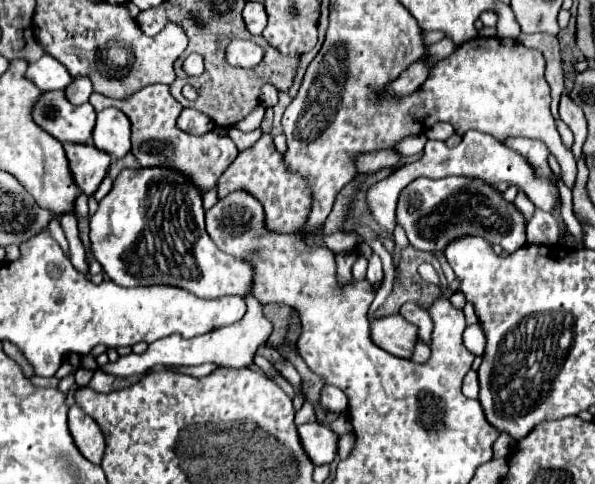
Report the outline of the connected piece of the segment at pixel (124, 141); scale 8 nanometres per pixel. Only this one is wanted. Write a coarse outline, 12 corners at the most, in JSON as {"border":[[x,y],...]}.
{"border":[[120,109],[98,113],[92,141],[124,157],[130,121]]}

